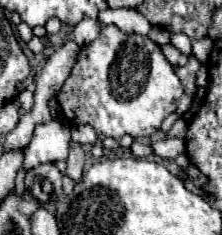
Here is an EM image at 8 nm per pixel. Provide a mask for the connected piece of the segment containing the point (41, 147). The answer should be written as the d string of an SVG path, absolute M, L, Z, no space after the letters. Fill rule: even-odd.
M52 120L46 124L38 124L34 128L32 140L24 150L24 168L30 170L38 164L58 162L68 158L70 144L70 126L62 120Z

